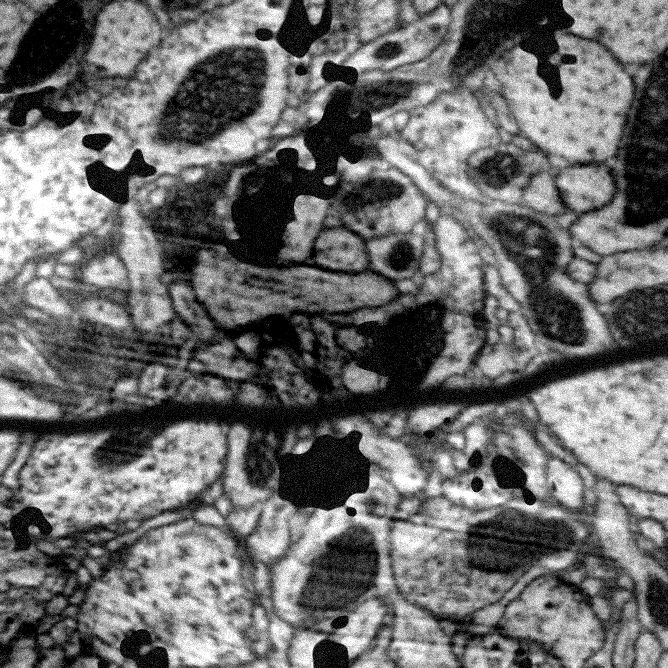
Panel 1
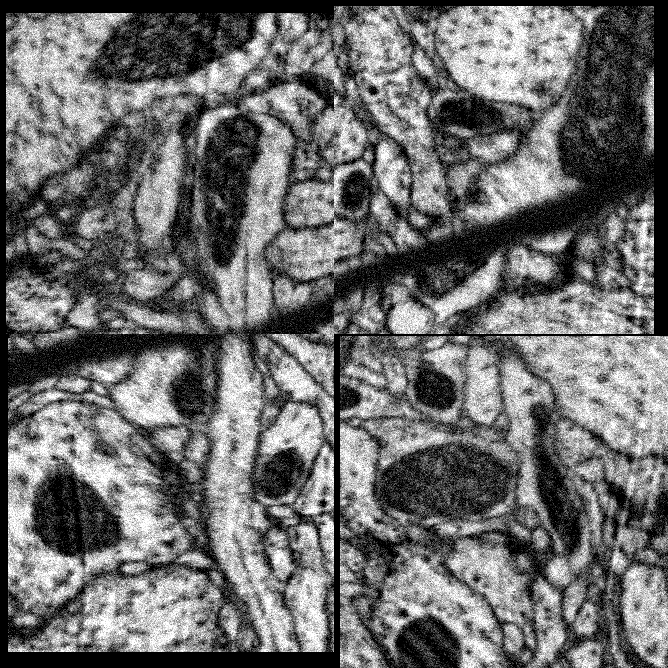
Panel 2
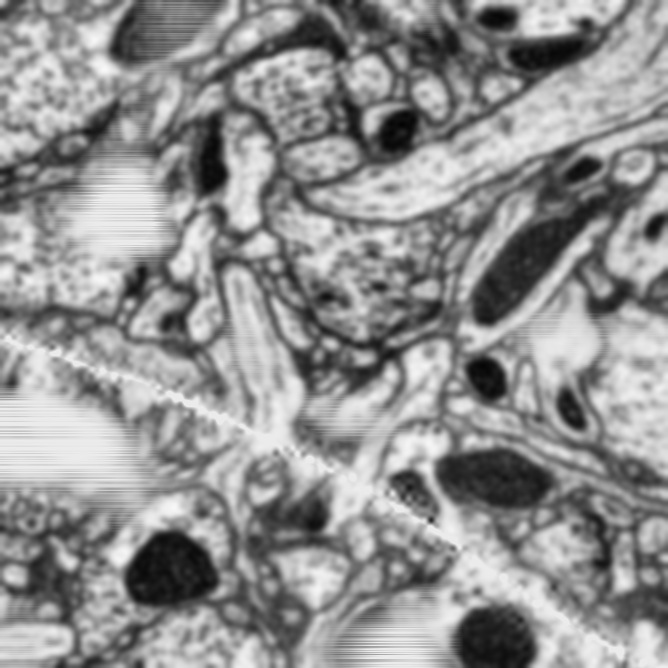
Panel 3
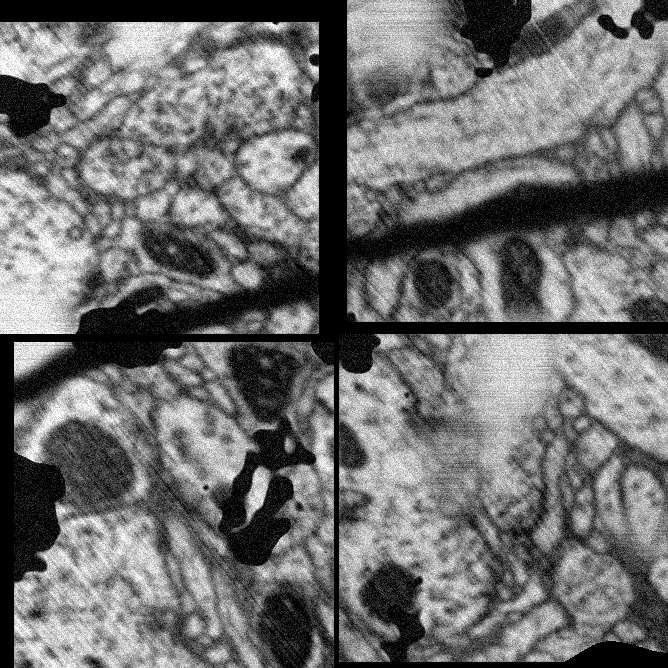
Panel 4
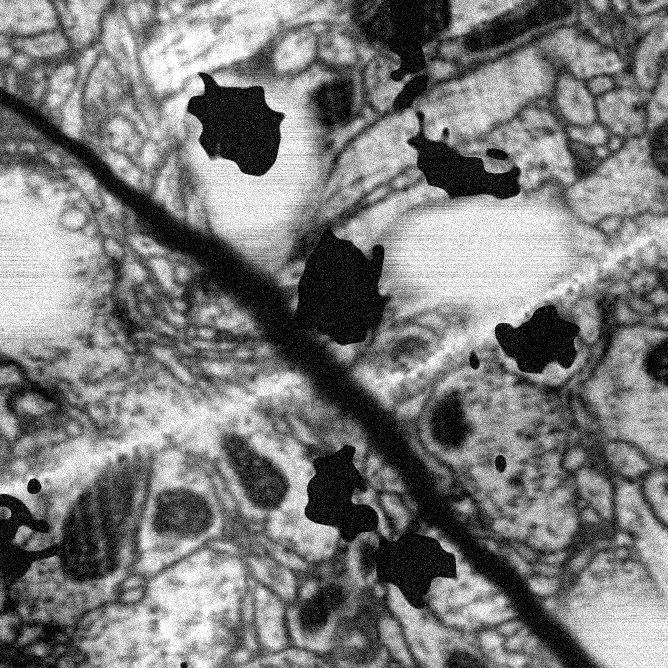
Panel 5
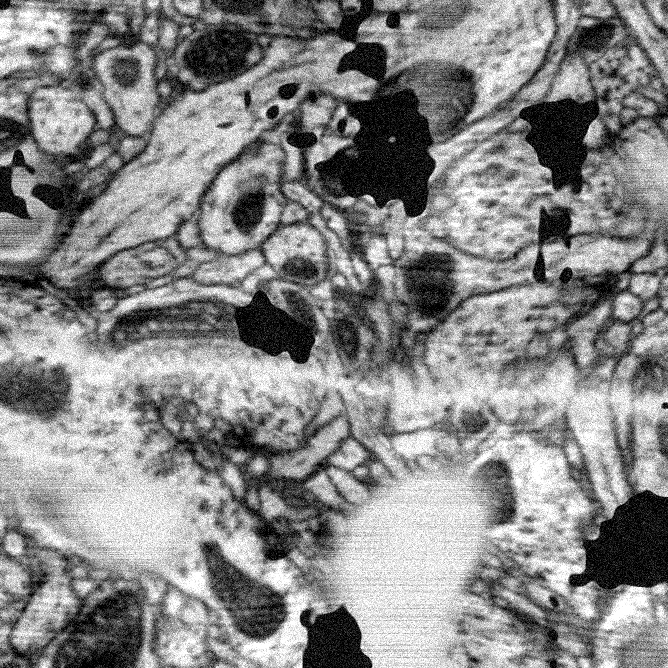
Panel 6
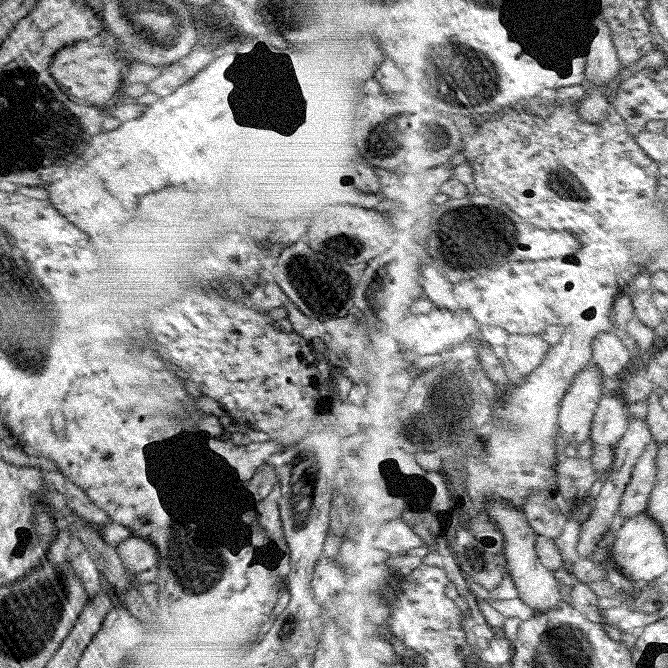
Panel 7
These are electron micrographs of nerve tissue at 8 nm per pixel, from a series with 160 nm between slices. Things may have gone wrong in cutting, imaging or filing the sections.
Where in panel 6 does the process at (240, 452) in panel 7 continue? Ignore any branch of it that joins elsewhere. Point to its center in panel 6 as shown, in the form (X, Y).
(298, 466)

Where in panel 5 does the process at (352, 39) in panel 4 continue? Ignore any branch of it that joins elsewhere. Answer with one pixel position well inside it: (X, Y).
(299, 50)

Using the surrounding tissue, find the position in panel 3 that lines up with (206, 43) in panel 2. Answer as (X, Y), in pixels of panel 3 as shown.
(195, 25)

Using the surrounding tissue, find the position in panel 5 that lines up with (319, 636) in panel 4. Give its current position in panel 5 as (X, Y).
(384, 648)

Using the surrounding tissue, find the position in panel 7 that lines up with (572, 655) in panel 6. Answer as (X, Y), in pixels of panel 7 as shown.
(495, 629)

